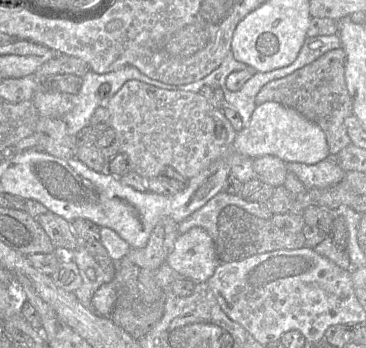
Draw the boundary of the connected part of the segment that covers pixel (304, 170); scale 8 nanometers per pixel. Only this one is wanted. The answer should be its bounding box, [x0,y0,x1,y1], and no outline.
[287,155,346,189]

